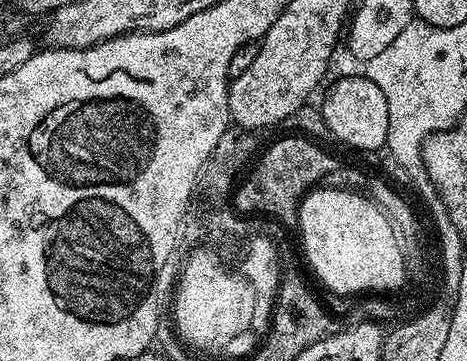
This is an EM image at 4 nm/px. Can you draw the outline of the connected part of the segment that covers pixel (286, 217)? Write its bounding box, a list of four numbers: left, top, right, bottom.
[234,135,338,226]

